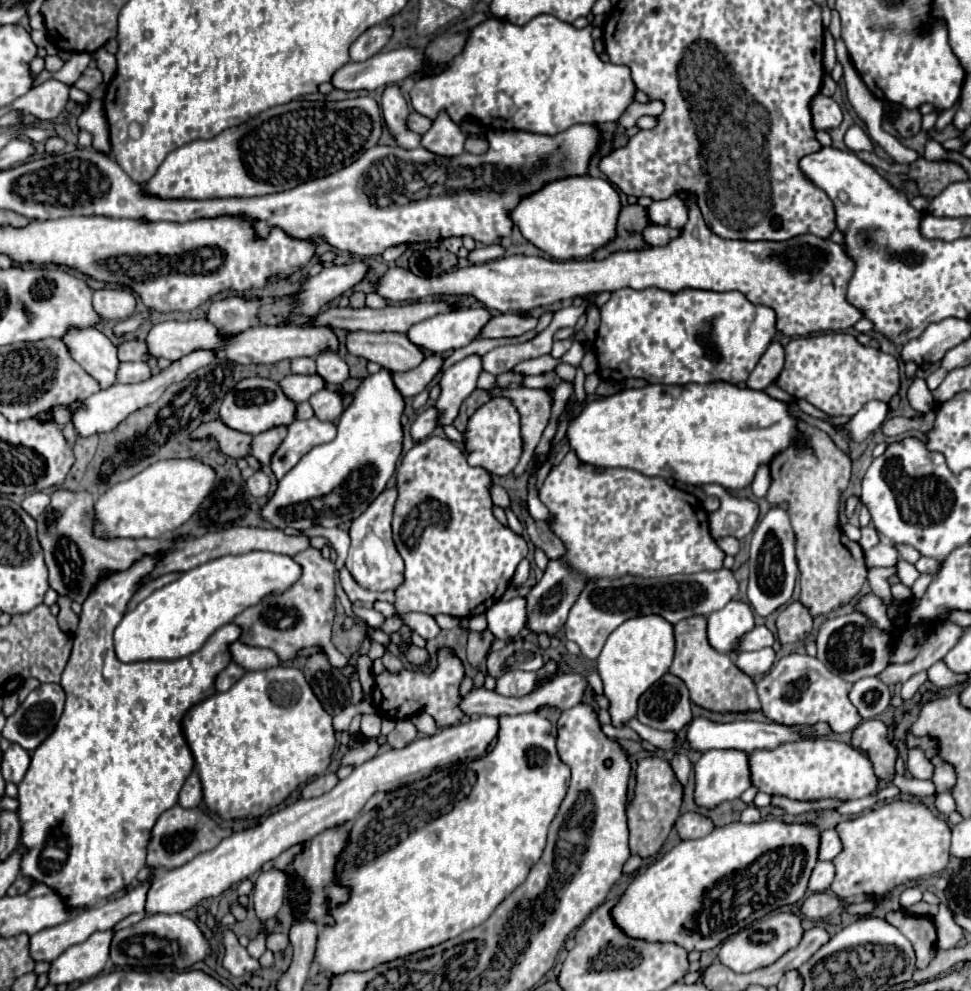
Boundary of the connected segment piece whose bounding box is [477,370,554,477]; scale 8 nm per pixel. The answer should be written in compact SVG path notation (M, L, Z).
M482 371L478 377L479 389L486 390L495 397L508 397L522 417L522 437L524 437L524 455L514 467L514 477L520 477L532 461L532 453L542 437L544 427L550 419L550 405L554 391L552 389L502 389L496 385L496 376Z

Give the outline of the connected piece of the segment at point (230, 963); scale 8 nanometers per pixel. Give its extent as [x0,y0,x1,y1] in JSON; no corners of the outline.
[222,929,260,975]

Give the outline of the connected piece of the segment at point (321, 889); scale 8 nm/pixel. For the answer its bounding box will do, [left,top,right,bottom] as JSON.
[286,827,350,925]

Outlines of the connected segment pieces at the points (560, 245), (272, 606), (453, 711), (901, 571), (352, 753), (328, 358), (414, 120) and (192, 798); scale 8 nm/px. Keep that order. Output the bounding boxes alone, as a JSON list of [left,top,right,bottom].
[[512,175,620,261],[234,547,346,669],[372,649,464,727],[896,559,920,587],[342,741,380,767],[316,353,348,383],[406,111,432,135],[178,771,202,807]]

